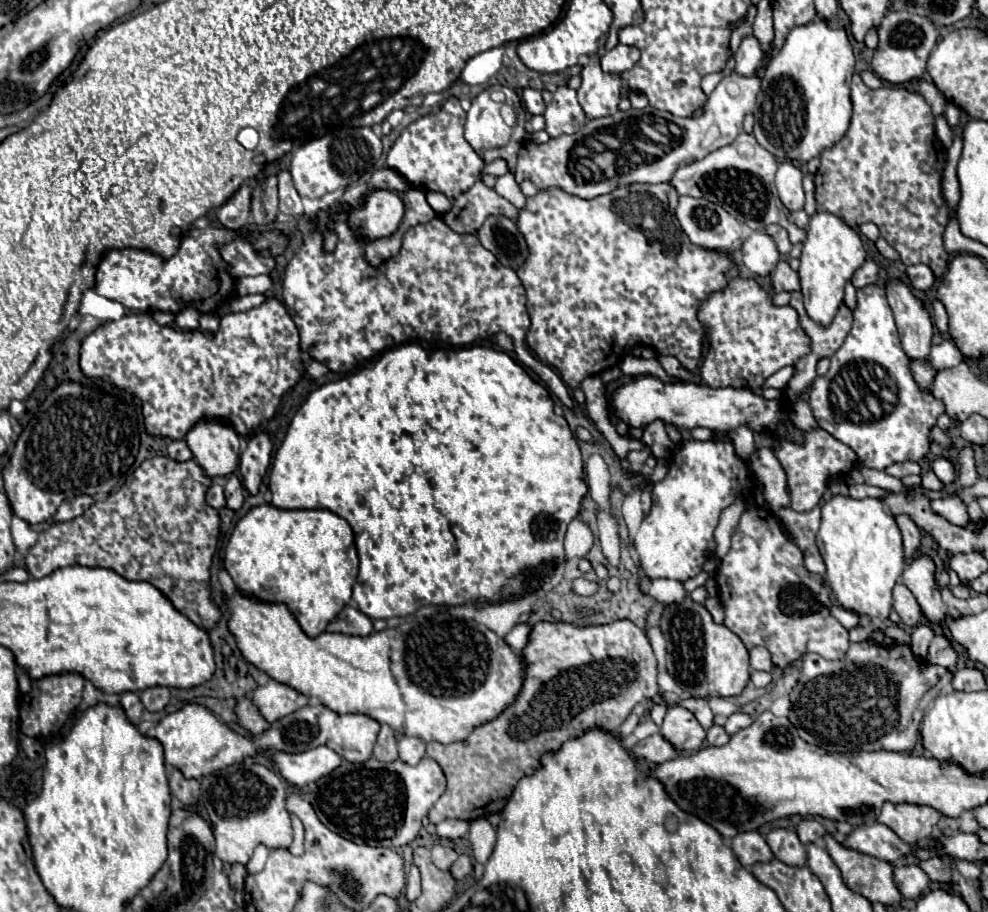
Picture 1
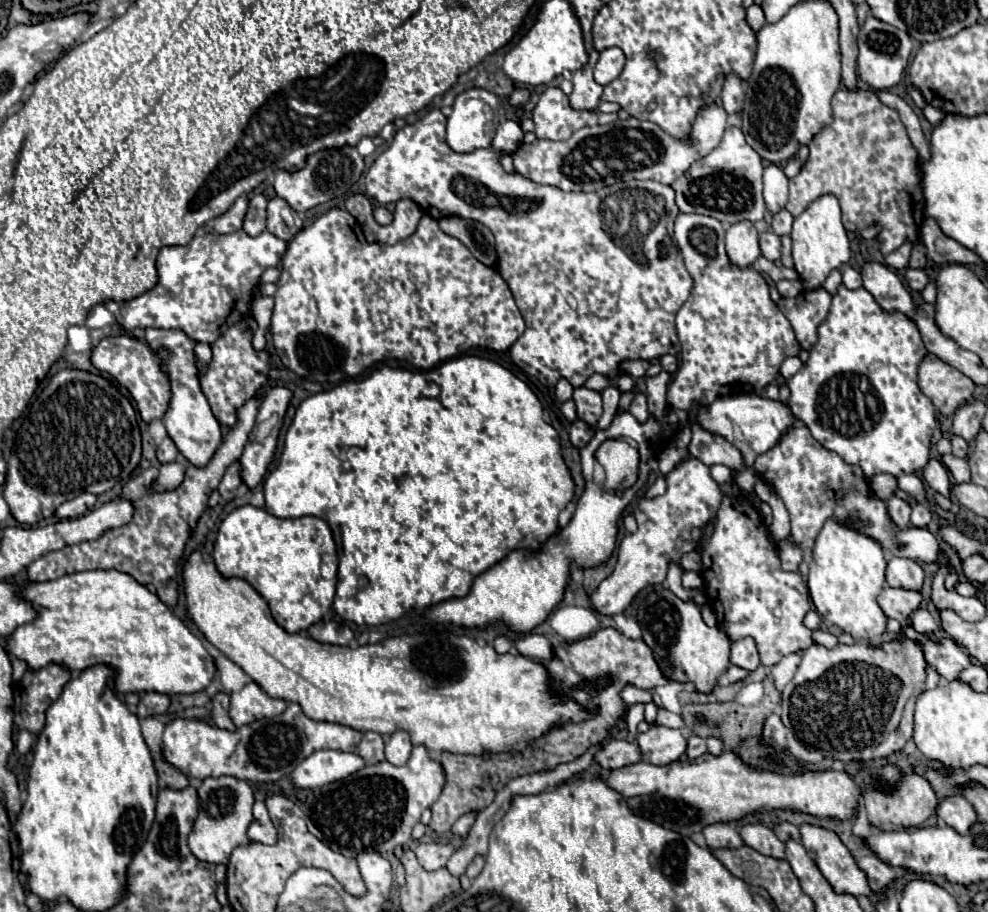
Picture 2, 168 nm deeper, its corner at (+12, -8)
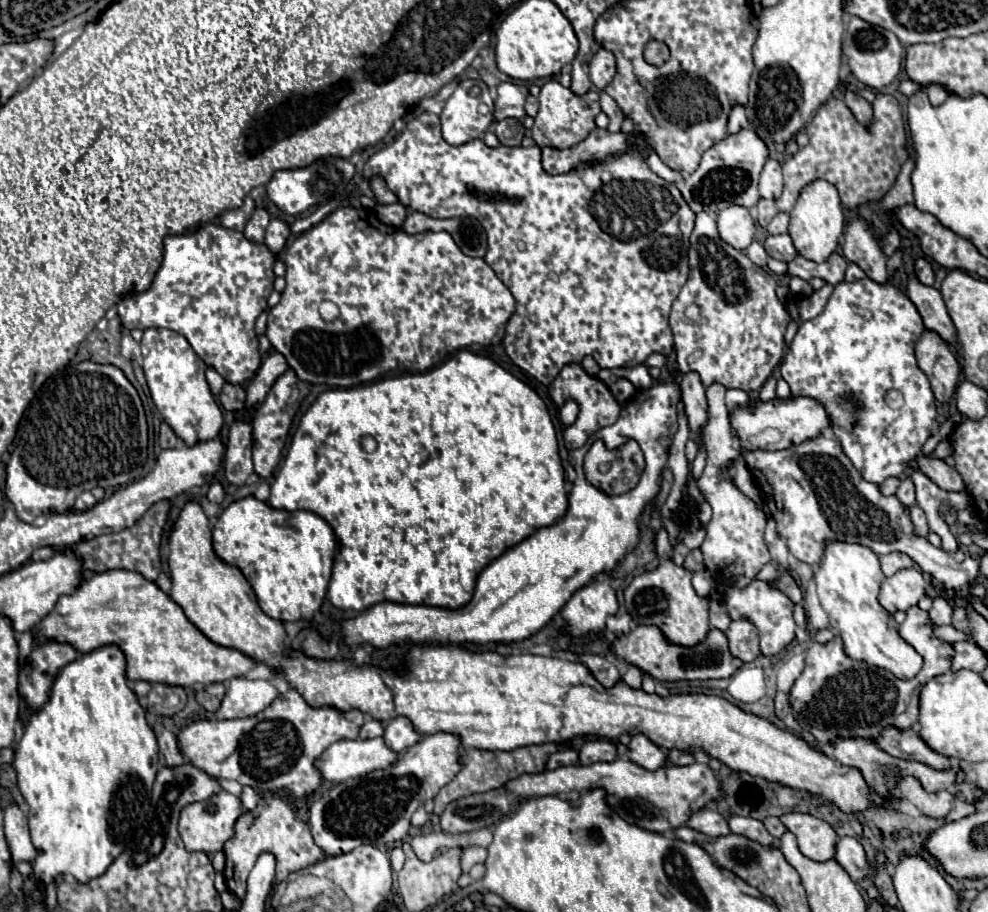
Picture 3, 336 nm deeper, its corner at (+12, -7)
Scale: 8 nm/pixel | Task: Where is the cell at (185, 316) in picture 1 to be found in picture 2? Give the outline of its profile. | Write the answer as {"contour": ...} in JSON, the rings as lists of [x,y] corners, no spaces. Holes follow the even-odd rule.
{"contour":[[[148,328],[146,342],[154,350],[168,348],[172,354],[170,360],[166,360],[166,364],[164,364],[164,368],[170,372],[170,384],[172,384],[172,392],[174,392],[174,398],[166,410],[166,416],[164,416],[164,426],[168,430],[168,436],[172,438],[176,448],[182,452],[182,456],[190,464],[204,468],[204,464],[208,464],[208,460],[212,460],[216,448],[222,444],[222,428],[220,428],[218,420],[214,418],[210,404],[198,384],[194,342],[188,340],[188,336],[184,336],[184,332],[180,332],[180,330],[162,330],[162,328]]]}

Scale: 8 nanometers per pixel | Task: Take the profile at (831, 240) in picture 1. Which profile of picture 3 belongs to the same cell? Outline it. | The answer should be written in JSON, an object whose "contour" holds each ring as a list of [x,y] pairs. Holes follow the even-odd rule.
{"contour":[[[814,179],[812,183],[808,183],[808,187],[804,187],[804,191],[800,191],[794,209],[790,211],[788,233],[790,233],[798,253],[816,263],[826,261],[828,255],[836,251],[838,239],[844,233],[844,213],[842,213],[842,203],[840,203],[838,191],[832,183],[828,183],[824,179]]]}

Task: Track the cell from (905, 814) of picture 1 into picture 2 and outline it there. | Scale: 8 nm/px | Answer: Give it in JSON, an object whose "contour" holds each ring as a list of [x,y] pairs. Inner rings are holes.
{"contour":[[[884,766],[878,770],[878,776],[880,776],[880,782],[882,784],[900,784],[898,790],[886,794],[886,792],[878,792],[878,790],[872,790],[870,788],[870,778],[868,774],[864,776],[864,794],[862,794],[862,800],[864,800],[864,806],[866,806],[866,814],[868,814],[868,820],[872,826],[876,828],[890,828],[890,826],[896,826],[896,828],[912,828],[912,826],[922,826],[930,814],[936,810],[936,804],[938,804],[938,798],[934,796],[934,790],[930,788],[928,780],[918,776],[918,774],[908,774],[904,776],[896,766]]]}

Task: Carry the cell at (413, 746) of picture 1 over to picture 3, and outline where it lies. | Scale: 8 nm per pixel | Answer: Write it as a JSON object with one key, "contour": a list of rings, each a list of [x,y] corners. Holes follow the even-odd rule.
{"contour":[[[396,717],[388,721],[384,729],[384,739],[396,753],[400,753],[416,745],[420,739],[424,739],[424,735],[420,735],[416,727],[412,727],[412,721],[408,717]]]}

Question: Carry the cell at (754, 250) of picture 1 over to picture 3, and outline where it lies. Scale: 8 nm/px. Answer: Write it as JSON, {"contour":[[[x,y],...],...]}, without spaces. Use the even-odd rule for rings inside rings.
{"contour":[[[740,205],[726,207],[724,211],[718,213],[716,223],[718,223],[720,237],[726,243],[730,243],[734,249],[744,251],[754,239],[756,225],[746,207],[740,207]]]}

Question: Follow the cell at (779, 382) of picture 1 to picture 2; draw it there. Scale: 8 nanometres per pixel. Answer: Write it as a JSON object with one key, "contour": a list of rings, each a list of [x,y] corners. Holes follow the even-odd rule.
{"contour":[[[840,286],[838,288],[838,294],[832,298],[832,308],[830,308],[830,314],[826,318],[826,322],[818,328],[818,344],[810,350],[810,360],[808,364],[804,364],[804,368],[794,374],[792,378],[786,380],[788,388],[790,388],[790,408],[792,408],[792,414],[802,420],[808,430],[812,432],[812,436],[828,450],[836,452],[840,458],[844,458],[848,464],[854,464],[854,466],[860,466],[864,476],[866,478],[872,478],[876,474],[892,474],[892,476],[900,476],[900,474],[908,474],[908,472],[918,472],[926,466],[928,462],[928,454],[930,454],[930,438],[932,438],[932,432],[936,428],[936,412],[934,412],[934,406],[930,402],[930,398],[926,398],[920,388],[918,388],[918,366],[920,362],[924,360],[924,356],[928,356],[924,344],[922,344],[922,338],[920,338],[920,332],[916,328],[916,324],[894,312],[884,312],[876,300],[872,298],[872,294],[866,290],[866,288],[858,288],[858,290],[848,290],[846,286]]]}

